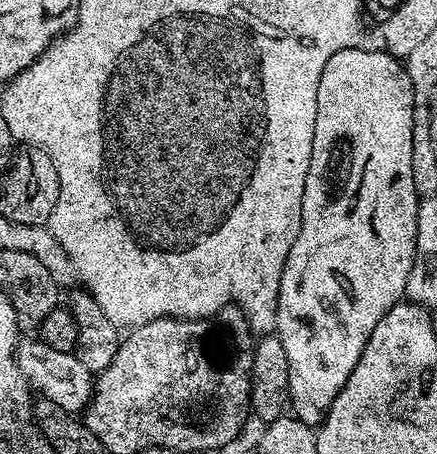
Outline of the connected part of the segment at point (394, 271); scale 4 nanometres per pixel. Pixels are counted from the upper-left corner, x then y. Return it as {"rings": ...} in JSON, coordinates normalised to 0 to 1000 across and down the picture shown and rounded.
{"rings":[[[835,106],[776,112],[757,121],[757,130],[748,130],[748,148],[739,148],[721,236],[721,306],[712,315],[712,359],[693,412],[689,507],[657,562],[657,579],[648,588],[648,615],[638,623],[629,740],[641,747],[648,767],[657,773],[657,808],[666,817],[661,881],[675,916],[712,941],[732,938],[741,927],[767,870],[776,870],[785,844],[794,844],[803,817],[812,817],[812,800],[822,800],[822,782],[831,782],[831,764],[840,747],[849,747],[849,729],[858,729],[858,711],[867,711],[867,703],[886,694],[886,685],[895,685],[895,676],[911,672],[927,654],[931,606],[941,606],[941,588],[950,570],[959,436],[950,421],[950,401],[941,394],[941,280],[945,278],[941,174],[931,165],[924,141],[911,128],[870,106],[863,106],[865,110]]]}

